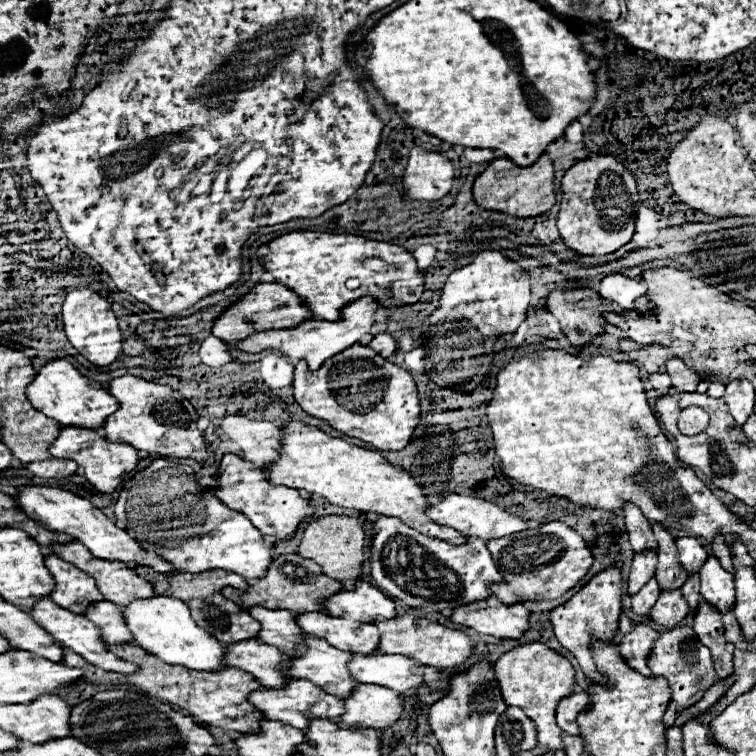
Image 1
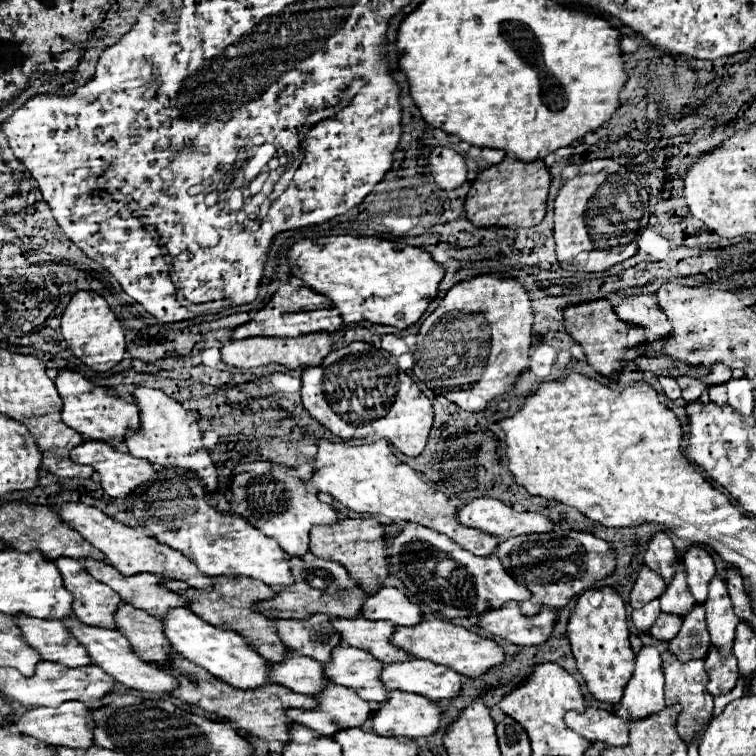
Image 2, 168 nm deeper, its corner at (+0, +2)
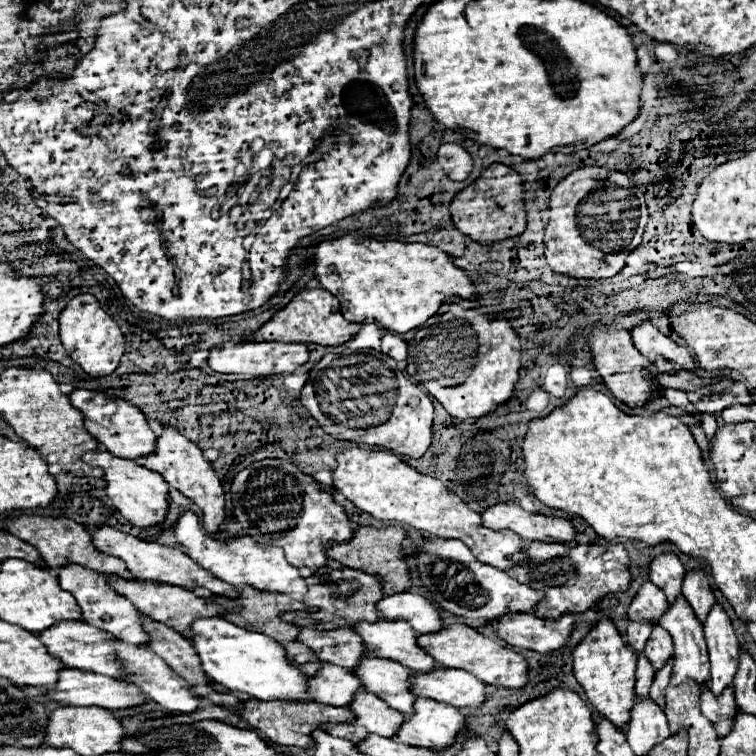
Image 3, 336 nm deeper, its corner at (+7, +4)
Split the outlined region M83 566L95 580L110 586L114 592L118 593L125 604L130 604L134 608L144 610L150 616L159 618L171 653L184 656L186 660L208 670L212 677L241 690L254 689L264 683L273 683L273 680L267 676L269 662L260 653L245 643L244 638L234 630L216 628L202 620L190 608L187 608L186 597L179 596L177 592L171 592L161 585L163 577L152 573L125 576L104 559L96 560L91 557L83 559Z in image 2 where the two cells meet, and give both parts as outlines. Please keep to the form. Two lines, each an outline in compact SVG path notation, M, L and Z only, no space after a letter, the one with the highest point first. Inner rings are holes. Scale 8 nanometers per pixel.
M91 557L83 559L83 566L86 568L86 571L88 571L88 574L94 577L95 580L110 586L114 592L118 593L121 601L124 601L125 604L130 604L134 606L134 608L144 610L144 612L147 612L150 616L155 616L160 619L161 615L167 610L176 607L187 607L186 597L179 596L177 592L171 592L171 590L168 590L166 587L164 588L164 586L161 585L163 577L157 574L139 573L125 576L125 574L118 572L114 566L107 563L104 559L96 560Z
M187 607L167 610L159 620L165 641L169 642L169 651L180 654L186 660L208 670L212 677L241 690L254 689L264 683L273 683L273 680L267 676L269 662L245 643L244 638L234 630L211 626Z

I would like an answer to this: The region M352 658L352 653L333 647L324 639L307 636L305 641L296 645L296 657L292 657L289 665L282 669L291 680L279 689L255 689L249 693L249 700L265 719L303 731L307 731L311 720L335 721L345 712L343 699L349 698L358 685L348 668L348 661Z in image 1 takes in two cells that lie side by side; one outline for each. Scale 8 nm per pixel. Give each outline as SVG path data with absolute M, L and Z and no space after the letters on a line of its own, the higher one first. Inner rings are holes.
M307 636L305 641L296 645L296 657L292 657L289 665L285 665L282 670L291 679L308 680L309 683L317 684L317 687L325 692L345 699L352 695L353 689L358 685L348 668L348 661L352 658L352 653L333 647L324 639Z
M291 679L279 689L255 689L255 692L249 693L249 700L255 708L264 714L265 719L276 720L303 731L307 731L311 720L335 721L345 712L343 699L325 692L322 688L317 687L317 684L309 683L304 679Z

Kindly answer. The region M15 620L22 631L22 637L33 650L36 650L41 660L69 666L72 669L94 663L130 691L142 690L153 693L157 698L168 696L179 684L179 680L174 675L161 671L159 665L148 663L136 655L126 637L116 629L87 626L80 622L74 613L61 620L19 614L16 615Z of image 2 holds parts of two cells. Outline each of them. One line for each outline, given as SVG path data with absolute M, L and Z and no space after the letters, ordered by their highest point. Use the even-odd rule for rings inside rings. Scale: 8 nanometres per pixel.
M74 613L61 618L61 621L68 629L69 634L72 634L73 638L84 646L94 665L110 674L115 681L128 687L130 691L142 690L161 698L168 696L178 686L179 680L174 675L161 671L159 665L148 663L142 660L139 655L136 655L126 637L118 630L101 628L100 626L87 626L87 624L80 622Z
M27 614L16 615L15 620L22 637L36 650L41 660L72 669L93 664L84 646L69 634L61 620L36 618Z

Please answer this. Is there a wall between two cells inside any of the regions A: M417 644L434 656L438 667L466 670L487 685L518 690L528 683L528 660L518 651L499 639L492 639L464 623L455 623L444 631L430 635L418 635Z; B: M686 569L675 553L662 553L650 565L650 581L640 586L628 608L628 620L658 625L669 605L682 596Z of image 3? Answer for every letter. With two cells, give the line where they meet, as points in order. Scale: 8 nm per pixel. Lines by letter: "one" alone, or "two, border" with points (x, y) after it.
A: one
B: two, border (649, 581), (665, 596), (669, 604)

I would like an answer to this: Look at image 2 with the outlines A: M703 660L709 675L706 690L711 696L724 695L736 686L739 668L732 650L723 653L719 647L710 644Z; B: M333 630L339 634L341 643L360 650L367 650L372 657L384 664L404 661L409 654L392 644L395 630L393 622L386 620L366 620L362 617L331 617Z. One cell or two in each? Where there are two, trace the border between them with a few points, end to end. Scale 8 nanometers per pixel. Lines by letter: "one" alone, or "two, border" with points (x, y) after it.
A: one
B: one

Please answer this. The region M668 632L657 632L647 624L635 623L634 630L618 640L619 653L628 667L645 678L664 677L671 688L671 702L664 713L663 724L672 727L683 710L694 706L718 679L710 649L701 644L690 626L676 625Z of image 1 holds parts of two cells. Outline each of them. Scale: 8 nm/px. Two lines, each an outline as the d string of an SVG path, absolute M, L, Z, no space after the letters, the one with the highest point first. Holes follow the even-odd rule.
M635 623L634 630L618 640L619 653L628 667L636 670L645 678L652 678L653 673L648 666L649 653L652 653L653 643L660 638L657 632L647 624Z
M690 626L675 627L661 633L657 642L653 643L652 653L649 653L648 658L653 677L664 677L671 688L672 699L663 716L663 724L667 727L672 727L679 714L701 700L708 688L718 680L710 649L701 644Z

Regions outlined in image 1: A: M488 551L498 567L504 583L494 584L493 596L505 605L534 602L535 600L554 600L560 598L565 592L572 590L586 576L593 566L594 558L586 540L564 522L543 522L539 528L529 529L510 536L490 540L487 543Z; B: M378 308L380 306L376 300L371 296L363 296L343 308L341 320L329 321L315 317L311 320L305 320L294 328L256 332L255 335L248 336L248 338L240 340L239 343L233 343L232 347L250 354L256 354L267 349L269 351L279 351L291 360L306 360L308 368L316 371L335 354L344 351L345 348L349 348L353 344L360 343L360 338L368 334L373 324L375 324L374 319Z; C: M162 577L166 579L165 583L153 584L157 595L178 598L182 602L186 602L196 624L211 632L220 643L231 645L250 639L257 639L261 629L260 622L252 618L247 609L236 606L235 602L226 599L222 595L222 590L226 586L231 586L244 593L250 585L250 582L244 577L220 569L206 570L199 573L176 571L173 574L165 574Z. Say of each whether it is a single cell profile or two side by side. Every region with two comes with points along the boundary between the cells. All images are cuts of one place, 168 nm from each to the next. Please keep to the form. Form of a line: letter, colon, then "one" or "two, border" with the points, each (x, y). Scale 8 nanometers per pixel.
A: one
B: one
C: one

